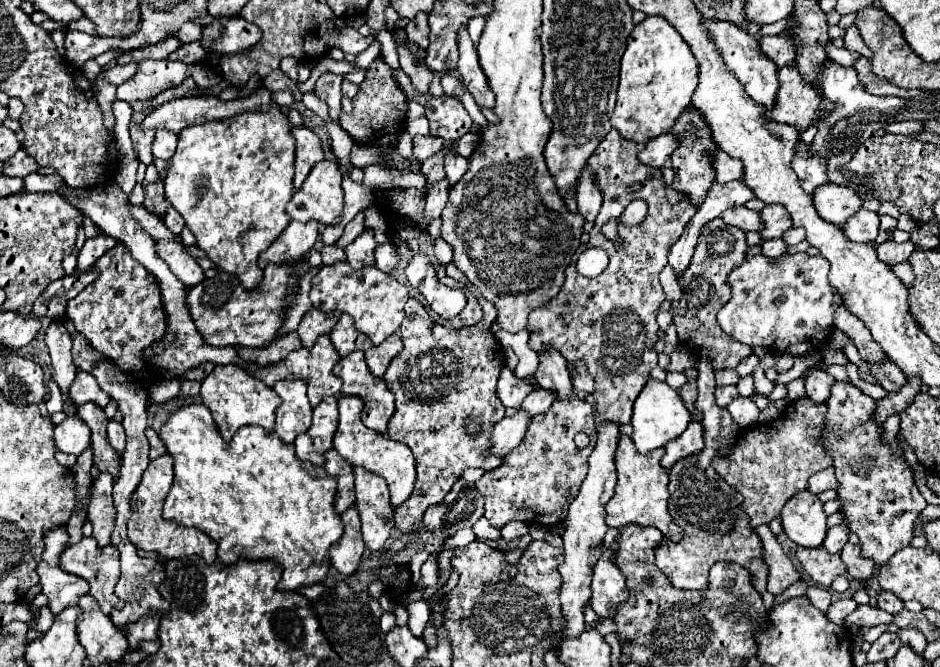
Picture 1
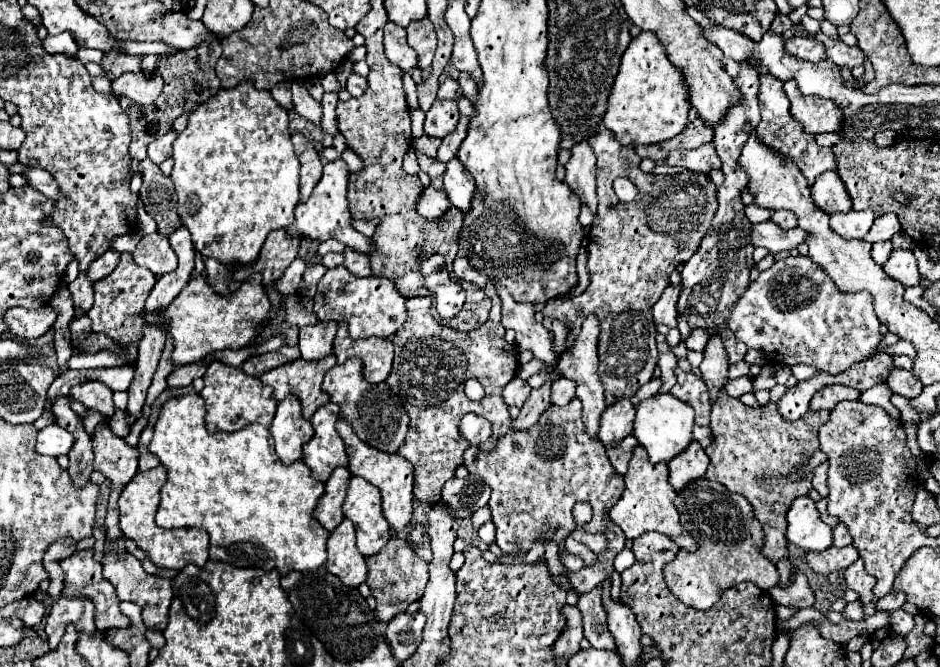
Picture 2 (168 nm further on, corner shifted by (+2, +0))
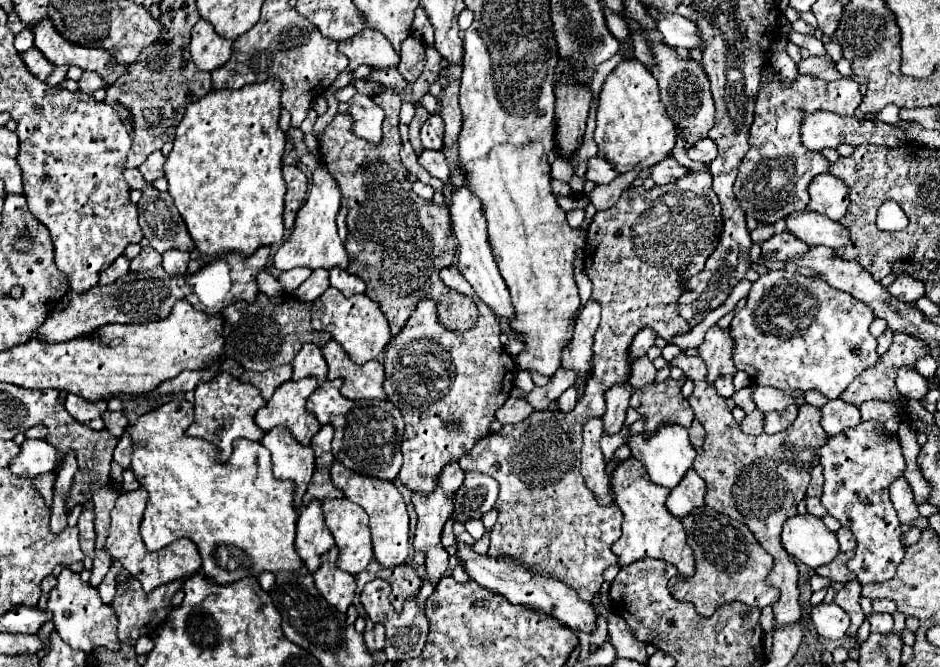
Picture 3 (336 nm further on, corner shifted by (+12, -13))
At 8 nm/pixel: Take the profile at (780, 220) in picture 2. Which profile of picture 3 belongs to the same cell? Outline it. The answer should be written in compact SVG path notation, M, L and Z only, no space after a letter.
M782 230L780 234L774 234L772 238L762 242L762 256L768 260L782 260L788 264L790 256L804 252L804 248L808 248L808 244L792 236L788 230Z

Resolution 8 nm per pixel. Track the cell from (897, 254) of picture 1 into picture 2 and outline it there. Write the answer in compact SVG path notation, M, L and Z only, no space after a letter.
M892 251L890 259L886 261L884 265L884 271L900 281L904 287L914 287L914 285L920 285L922 277L920 277L920 271L918 271L918 265L916 265L916 257L912 251Z

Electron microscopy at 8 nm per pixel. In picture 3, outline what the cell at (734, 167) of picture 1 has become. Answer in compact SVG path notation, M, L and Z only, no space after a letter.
M668 156L666 160L662 160L662 162L658 162L656 166L652 166L650 178L652 178L658 186L662 186L662 184L668 184L668 182L672 182L672 180L678 180L678 178L686 176L688 172L690 172L688 168L684 168L684 166L678 164L672 156Z

